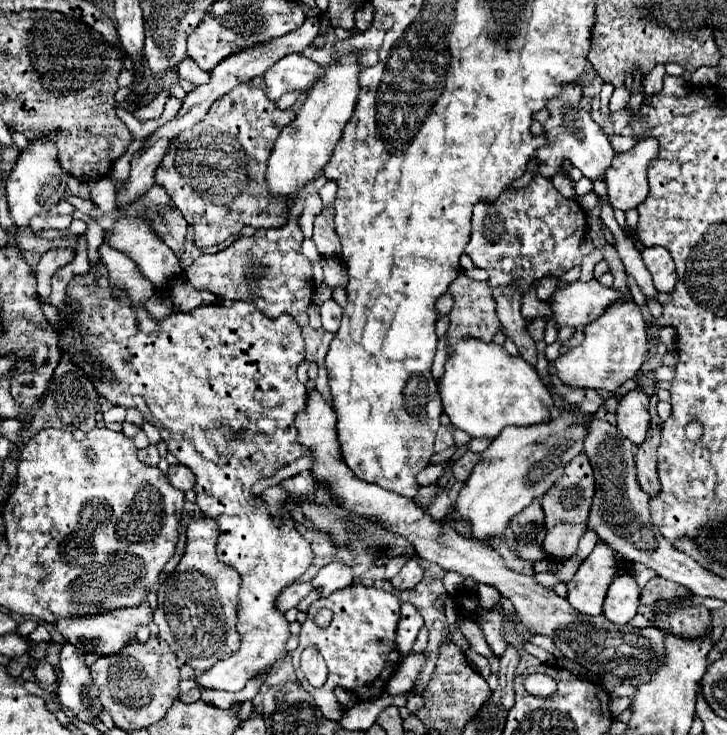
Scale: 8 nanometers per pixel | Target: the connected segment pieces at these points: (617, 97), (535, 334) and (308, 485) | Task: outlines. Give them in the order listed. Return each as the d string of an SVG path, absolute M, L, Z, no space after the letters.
M621 86L621 88L617 88L617 90L613 92L609 108L611 108L611 110L621 110L621 108L627 106L627 102L629 102L629 90L625 90L625 86Z
M537 318L537 320L533 320L533 322L529 324L529 334L531 334L531 338L533 338L535 342L543 340L543 330L545 330L545 322L547 322L547 318Z
M301 472L289 480L281 482L283 488L287 488L289 492L307 492L307 490L315 490L315 482L311 480L309 472Z

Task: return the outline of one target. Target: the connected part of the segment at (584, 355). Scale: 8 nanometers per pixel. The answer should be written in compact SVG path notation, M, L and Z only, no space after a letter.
M623 294L623 300L615 302L599 320L585 326L585 340L561 354L553 366L563 384L583 390L609 390L615 392L627 380L635 378L643 358L647 354L647 328L639 312L639 306Z

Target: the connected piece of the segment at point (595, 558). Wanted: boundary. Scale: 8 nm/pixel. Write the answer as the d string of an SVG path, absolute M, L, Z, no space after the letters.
M597 544L567 584L569 604L581 614L601 614L605 592L613 580L611 568L615 568L615 552L605 544Z

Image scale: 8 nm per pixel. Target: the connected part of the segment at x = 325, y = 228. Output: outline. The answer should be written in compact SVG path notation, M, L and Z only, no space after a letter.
M333 208L323 210L315 218L315 230L313 230L313 242L319 250L321 256L339 256L339 238L335 236L335 226L333 226Z

